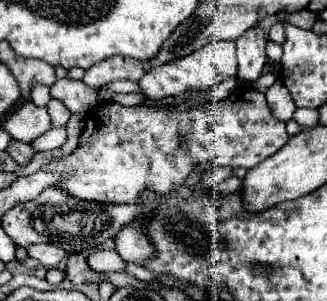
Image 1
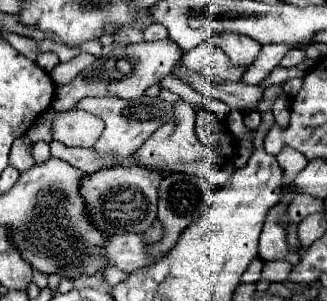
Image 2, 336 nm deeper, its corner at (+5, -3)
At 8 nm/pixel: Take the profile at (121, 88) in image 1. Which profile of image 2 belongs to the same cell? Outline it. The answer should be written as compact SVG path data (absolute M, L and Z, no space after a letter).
M141 95L139 99L133 99L133 101L115 99L115 97L103 97L103 99L85 97L85 99L77 101L73 109L89 111L105 121L105 131L99 137L95 151L99 151L99 155L115 153L121 159L119 165L123 165L123 159L127 159L135 149L139 149L143 145L143 141L149 139L161 125L165 125L169 119L173 119L173 103L167 103L159 97L147 97L147 95Z

